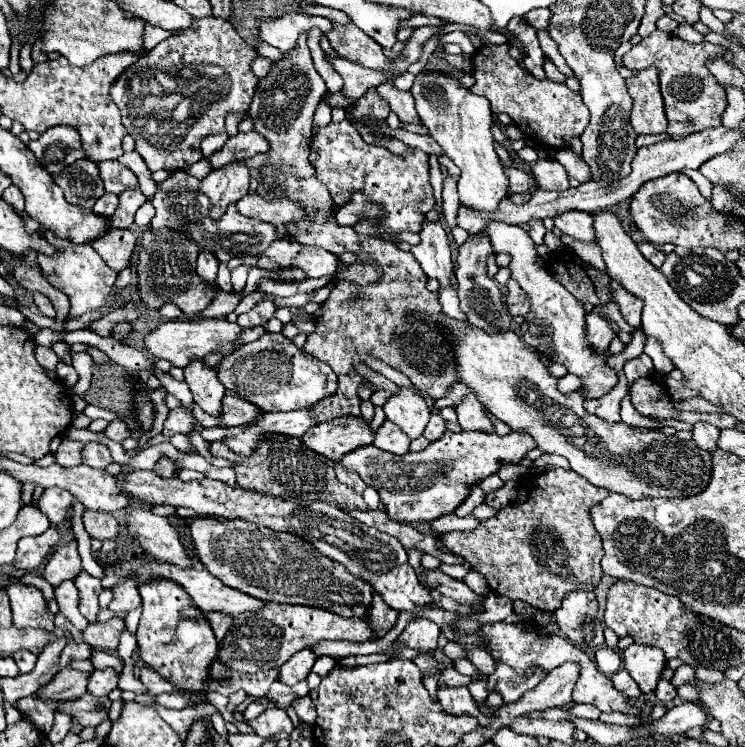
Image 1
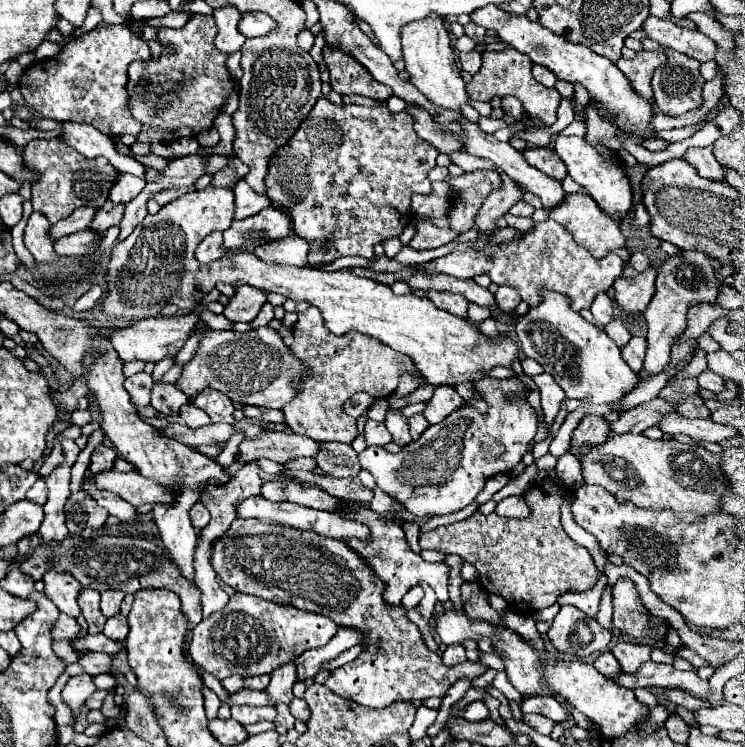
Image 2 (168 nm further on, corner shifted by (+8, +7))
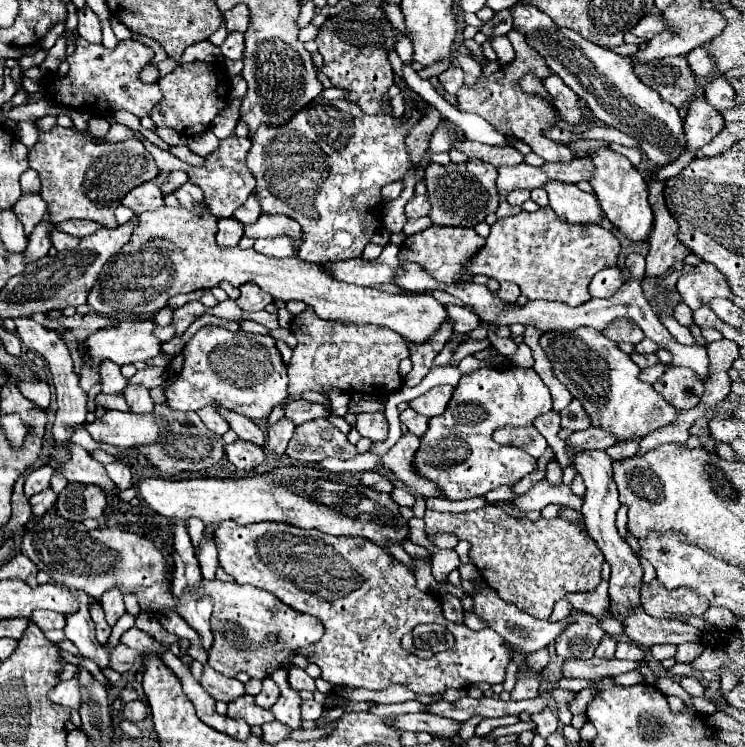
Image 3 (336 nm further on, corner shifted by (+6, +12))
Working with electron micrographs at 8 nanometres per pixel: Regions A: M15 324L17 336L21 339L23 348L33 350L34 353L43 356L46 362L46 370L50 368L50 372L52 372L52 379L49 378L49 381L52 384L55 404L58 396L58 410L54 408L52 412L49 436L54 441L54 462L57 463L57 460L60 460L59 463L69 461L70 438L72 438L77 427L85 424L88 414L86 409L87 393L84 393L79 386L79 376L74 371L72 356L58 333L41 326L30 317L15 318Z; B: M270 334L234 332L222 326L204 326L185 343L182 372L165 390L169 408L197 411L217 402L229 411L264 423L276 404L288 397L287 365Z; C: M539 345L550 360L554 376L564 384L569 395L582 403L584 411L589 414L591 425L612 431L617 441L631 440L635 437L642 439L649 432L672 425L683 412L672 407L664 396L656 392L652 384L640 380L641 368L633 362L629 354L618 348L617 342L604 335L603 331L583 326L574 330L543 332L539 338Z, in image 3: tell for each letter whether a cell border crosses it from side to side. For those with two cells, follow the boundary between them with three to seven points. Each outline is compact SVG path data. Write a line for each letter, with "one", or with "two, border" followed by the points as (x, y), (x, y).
A: one
B: one
C: one

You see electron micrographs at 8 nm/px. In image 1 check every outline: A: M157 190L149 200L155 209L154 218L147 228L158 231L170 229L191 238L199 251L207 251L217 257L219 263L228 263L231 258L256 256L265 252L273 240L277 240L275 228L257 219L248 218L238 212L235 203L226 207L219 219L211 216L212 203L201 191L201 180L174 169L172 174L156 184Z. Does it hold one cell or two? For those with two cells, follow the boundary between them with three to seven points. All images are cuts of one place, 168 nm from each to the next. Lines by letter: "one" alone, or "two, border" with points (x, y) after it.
A: one

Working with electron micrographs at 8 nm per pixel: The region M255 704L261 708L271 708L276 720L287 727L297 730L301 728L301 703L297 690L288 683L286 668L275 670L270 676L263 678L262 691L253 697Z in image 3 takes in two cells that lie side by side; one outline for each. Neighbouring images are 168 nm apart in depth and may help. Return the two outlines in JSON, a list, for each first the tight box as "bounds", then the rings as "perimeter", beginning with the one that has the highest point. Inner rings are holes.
[{"bounds":[270,668,303,730],"perimeter":[[[286,668],[275,670],[270,678],[276,682],[280,697],[271,706],[276,720],[284,723],[287,727],[297,730],[301,728],[301,703],[303,702],[297,690],[292,689],[288,683],[288,671]]]},{"bounds":[253,676,280,708],"perimeter":[[[268,676],[262,680],[262,691],[253,698],[255,704],[261,708],[271,708],[279,697],[280,693],[276,682]]]}]

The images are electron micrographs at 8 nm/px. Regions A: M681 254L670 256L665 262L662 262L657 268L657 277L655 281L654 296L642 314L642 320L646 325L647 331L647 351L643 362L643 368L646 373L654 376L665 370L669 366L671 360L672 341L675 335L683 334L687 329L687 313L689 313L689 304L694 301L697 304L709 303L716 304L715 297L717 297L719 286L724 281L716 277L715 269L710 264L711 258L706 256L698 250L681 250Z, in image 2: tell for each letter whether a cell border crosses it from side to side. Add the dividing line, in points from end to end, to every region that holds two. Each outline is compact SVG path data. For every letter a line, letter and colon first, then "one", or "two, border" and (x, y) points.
A: one

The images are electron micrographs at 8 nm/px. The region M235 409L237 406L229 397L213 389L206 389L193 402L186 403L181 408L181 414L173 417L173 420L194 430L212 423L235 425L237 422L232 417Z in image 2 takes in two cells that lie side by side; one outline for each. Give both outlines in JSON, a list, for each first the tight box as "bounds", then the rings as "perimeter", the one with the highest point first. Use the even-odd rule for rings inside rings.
[{"bounds":[193,389,237,425],"perimeter":[[[206,389],[194,398],[193,405],[202,408],[210,416],[212,423],[230,425],[237,423],[232,417],[237,406],[230,401],[229,397],[218,391]]]},{"bounds":[173,402,212,430],"perimeter":[[[193,402],[186,403],[185,407],[181,408],[181,414],[173,417],[173,420],[194,430],[212,424],[210,416],[202,408],[194,406]]]}]

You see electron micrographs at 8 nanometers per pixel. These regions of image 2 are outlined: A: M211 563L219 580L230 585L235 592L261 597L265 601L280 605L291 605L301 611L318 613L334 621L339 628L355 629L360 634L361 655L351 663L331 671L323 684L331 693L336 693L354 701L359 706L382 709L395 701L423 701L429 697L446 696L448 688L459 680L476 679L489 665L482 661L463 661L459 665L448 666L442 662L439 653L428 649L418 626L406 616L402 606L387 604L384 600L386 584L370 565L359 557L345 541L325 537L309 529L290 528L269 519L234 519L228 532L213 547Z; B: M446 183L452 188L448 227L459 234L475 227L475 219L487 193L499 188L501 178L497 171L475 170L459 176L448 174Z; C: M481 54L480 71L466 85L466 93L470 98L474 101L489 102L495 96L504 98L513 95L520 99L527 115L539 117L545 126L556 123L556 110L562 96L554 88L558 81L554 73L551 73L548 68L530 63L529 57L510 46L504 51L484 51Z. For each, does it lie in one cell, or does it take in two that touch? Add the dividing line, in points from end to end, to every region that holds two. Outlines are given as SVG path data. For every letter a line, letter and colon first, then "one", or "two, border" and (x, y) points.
A: one
B: one
C: two, border (532, 64), (531, 73), (533, 77), (545, 86), (553, 88)

